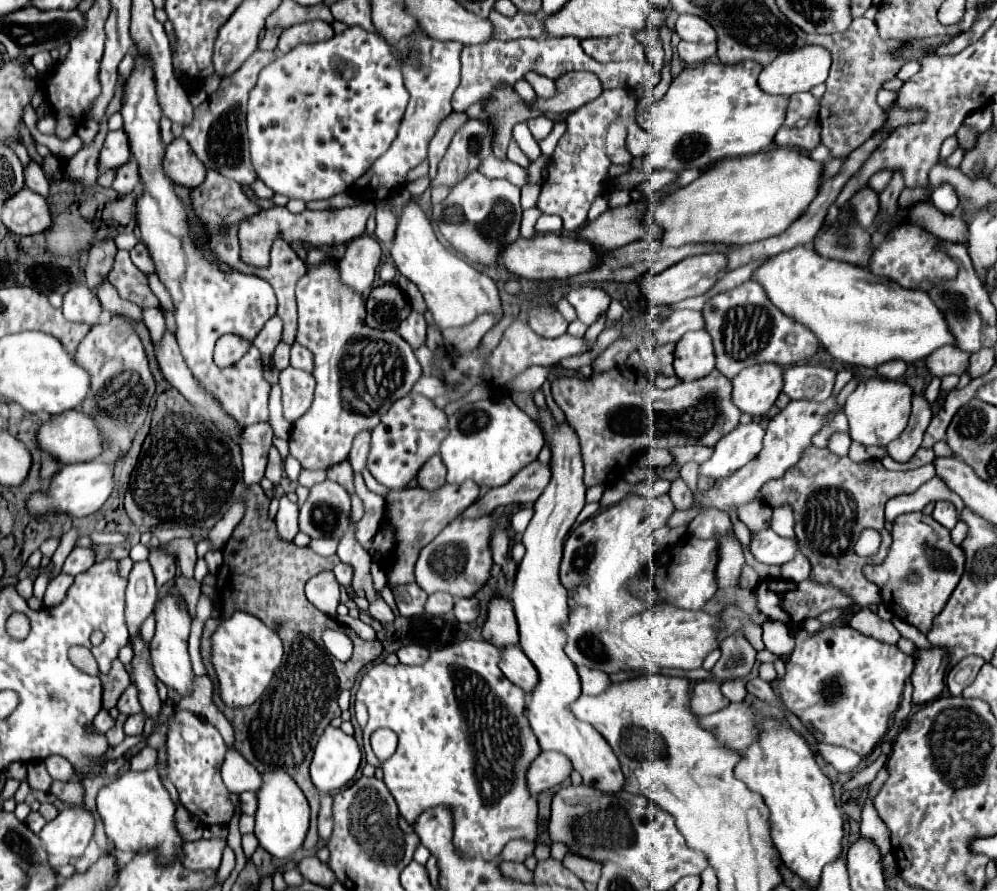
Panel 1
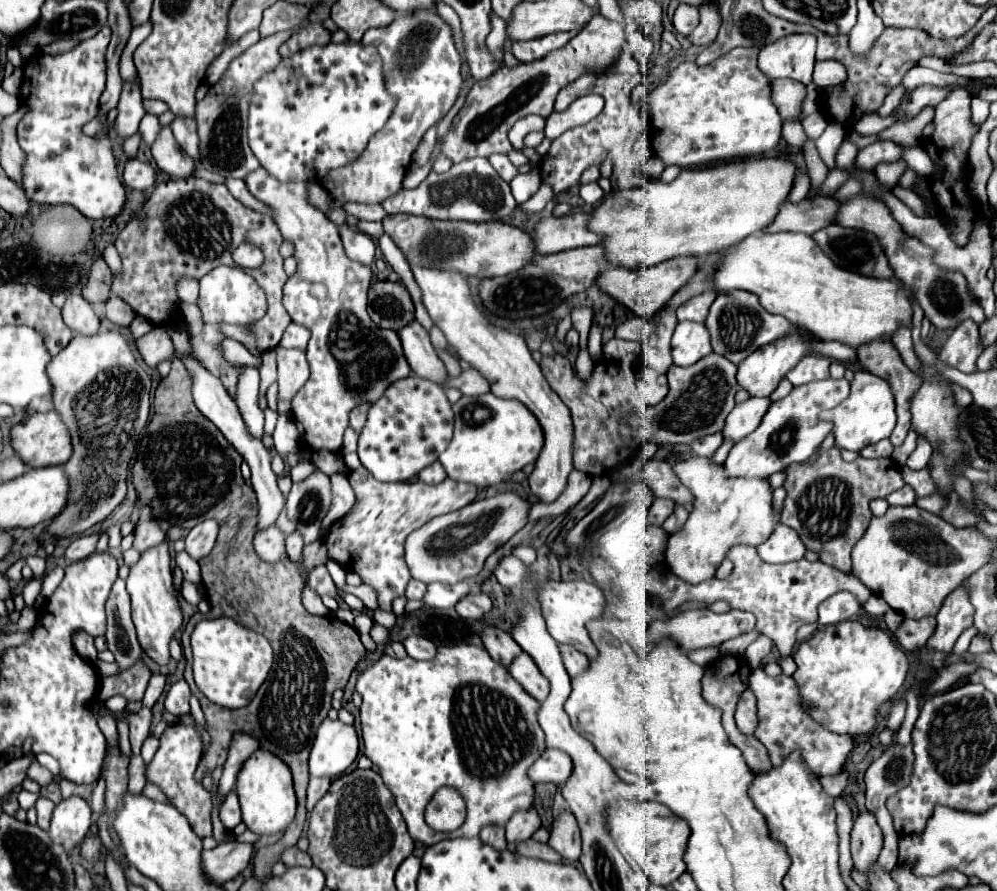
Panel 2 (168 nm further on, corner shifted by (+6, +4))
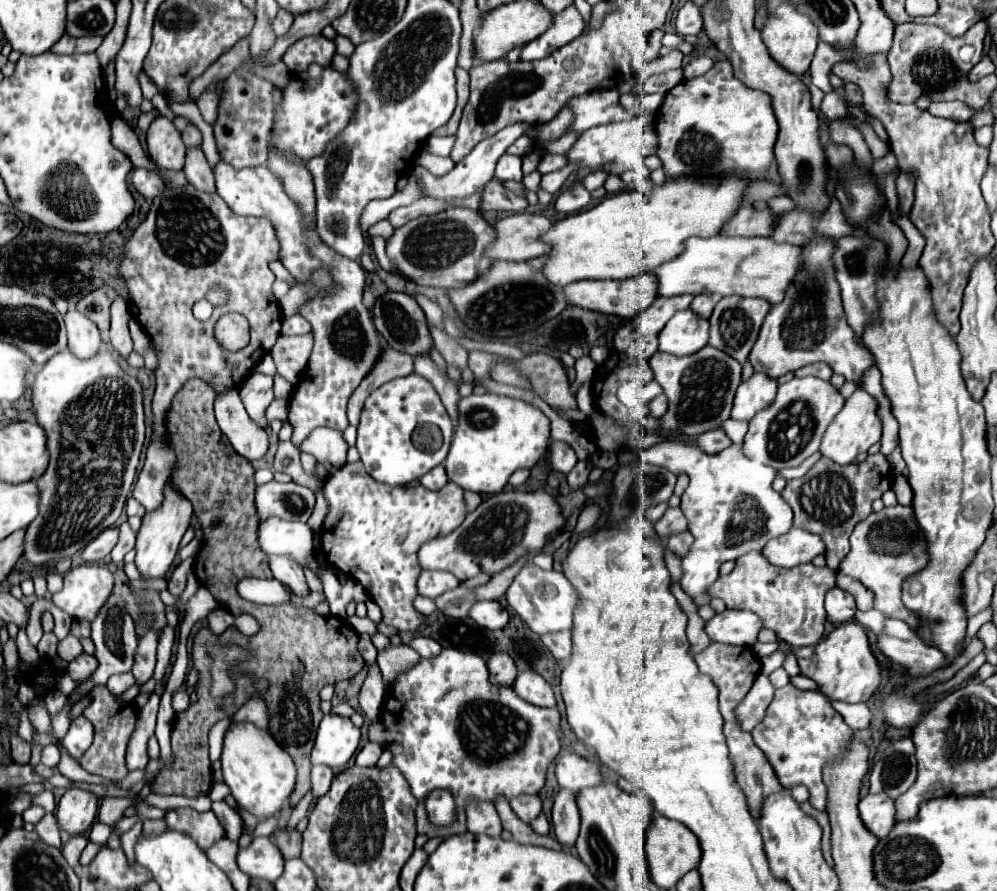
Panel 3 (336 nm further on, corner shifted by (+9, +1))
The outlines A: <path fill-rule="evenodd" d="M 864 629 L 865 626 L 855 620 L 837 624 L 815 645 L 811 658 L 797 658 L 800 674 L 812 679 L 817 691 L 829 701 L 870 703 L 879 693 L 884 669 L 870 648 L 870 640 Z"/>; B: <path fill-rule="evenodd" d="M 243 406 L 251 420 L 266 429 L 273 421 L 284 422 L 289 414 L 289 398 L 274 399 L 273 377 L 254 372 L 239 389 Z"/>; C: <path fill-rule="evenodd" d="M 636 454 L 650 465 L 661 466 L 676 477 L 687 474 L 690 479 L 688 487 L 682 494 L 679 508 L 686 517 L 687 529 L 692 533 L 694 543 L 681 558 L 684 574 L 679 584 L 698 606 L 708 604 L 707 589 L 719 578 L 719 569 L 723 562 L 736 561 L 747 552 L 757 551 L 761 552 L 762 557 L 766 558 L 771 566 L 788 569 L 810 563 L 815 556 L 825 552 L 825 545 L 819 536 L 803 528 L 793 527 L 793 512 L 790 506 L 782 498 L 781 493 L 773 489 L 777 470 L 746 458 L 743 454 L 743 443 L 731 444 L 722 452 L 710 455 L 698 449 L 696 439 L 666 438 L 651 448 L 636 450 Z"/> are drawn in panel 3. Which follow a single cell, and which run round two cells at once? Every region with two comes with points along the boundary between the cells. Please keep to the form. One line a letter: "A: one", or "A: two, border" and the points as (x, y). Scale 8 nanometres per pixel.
A: one
B: two, border (275, 399), (264, 412), (267, 424)
C: two, border (792, 527), (773, 537), (761, 551)

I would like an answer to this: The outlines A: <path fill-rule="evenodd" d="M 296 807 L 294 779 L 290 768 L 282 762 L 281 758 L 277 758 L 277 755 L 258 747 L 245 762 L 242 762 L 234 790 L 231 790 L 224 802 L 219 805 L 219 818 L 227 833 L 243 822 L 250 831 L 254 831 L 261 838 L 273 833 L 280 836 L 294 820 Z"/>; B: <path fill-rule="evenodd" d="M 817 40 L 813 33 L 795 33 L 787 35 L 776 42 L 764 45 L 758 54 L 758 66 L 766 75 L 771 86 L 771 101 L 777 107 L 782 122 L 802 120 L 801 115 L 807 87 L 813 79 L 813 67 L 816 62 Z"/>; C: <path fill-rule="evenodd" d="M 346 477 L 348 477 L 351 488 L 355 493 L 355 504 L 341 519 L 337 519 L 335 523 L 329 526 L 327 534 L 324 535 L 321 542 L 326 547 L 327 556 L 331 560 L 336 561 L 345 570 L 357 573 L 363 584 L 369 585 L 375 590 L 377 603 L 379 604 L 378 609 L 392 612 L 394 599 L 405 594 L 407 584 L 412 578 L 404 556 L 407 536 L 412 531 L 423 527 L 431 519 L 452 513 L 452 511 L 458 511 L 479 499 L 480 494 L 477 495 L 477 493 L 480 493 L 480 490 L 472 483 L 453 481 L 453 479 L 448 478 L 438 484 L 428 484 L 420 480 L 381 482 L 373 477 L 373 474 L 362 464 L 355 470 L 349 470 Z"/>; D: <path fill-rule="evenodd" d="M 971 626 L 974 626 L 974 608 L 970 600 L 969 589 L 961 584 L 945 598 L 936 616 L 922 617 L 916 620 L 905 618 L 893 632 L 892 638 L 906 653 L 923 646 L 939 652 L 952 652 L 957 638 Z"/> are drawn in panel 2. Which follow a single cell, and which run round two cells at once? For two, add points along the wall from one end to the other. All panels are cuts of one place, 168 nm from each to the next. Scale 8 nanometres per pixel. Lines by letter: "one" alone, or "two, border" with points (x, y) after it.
A: two, border (234, 790), (238, 799), (242, 821)
B: two, border (768, 78), (794, 78), (805, 86)
C: one
D: two, border (934, 616), (934, 630), (926, 641), (926, 645)

